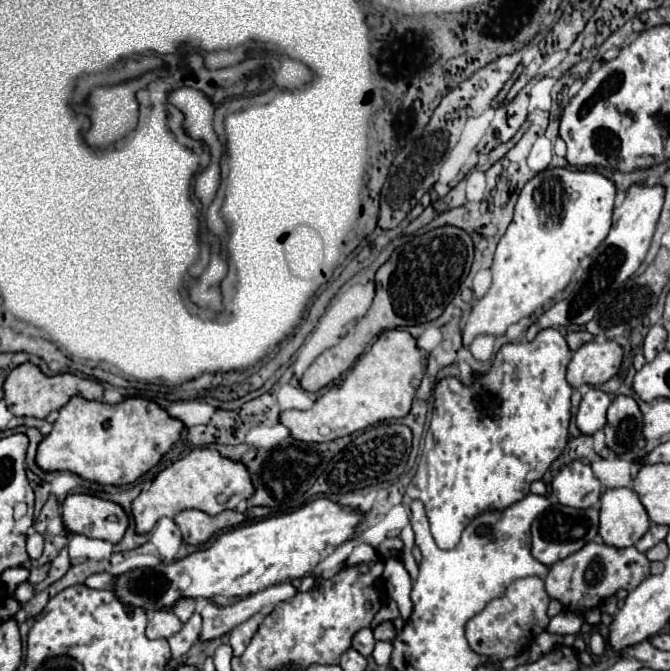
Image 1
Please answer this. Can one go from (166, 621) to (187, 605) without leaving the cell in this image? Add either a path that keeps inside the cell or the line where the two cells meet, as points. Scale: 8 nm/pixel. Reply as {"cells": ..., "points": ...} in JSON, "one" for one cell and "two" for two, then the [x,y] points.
{"cells":"two","points":[[172,611],[175,615],[177,615],[179,621],[181,621],[181,623],[184,624]]}

